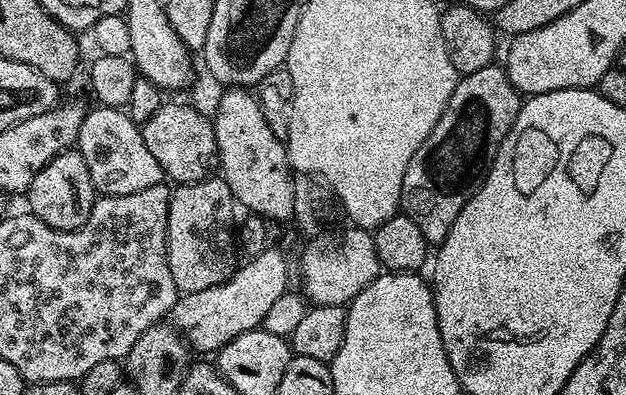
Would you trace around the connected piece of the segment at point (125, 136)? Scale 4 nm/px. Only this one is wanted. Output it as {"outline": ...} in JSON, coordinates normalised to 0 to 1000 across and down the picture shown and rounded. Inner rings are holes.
{"outline":[[[157,266],[153,276],[144,276],[131,304],[120,370],[133,405],[139,405],[139,435],[145,435],[145,466],[157,494],[203,496],[209,486],[228,486],[228,476],[259,468],[254,405],[248,405],[235,365],[228,365],[224,316],[185,268]]]}

